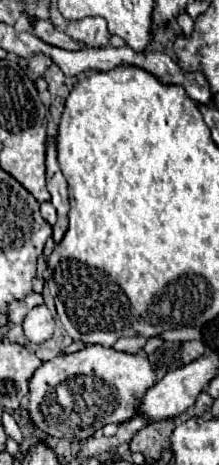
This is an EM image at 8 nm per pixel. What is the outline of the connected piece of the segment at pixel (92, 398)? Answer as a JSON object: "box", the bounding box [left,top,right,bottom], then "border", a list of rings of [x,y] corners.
{"box":[29,345,157,441],"border":[[[89,345],[43,363],[29,381],[29,417],[51,437],[85,441],[107,423],[123,423],[137,413],[143,393],[157,381],[145,355],[119,353],[111,347]]]}

